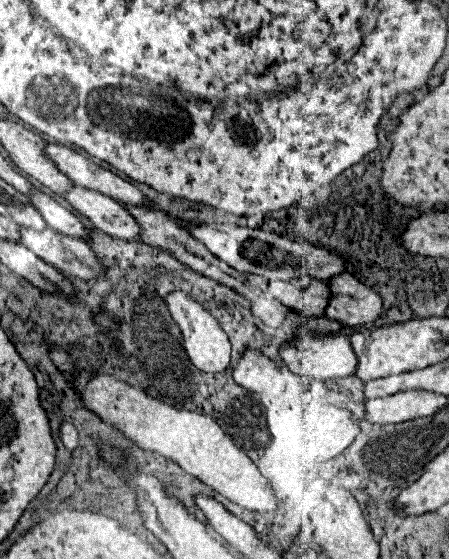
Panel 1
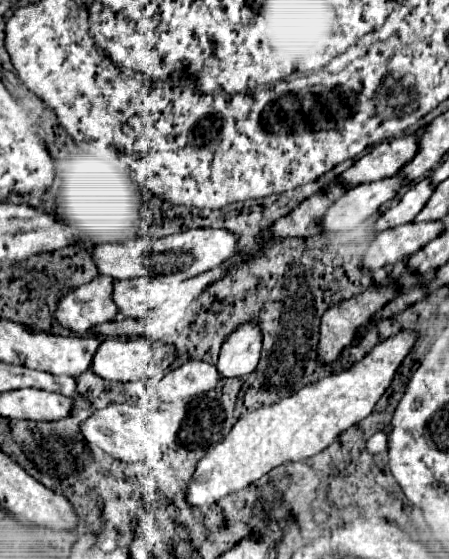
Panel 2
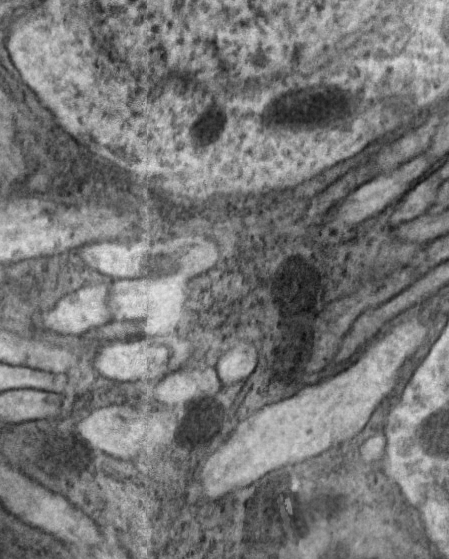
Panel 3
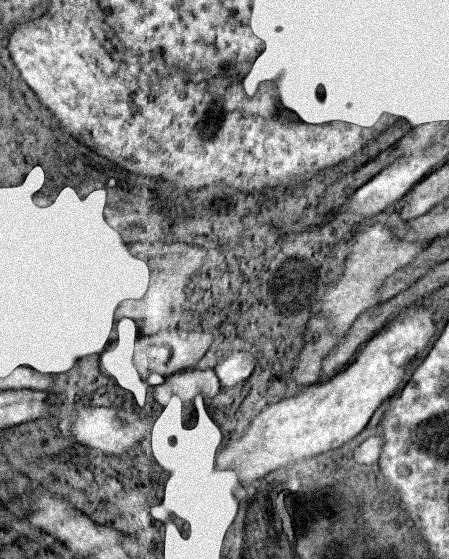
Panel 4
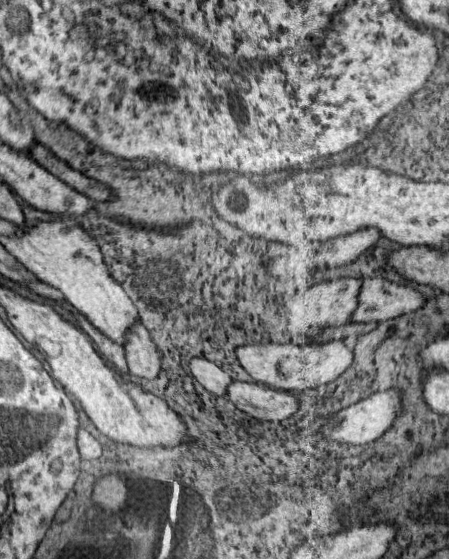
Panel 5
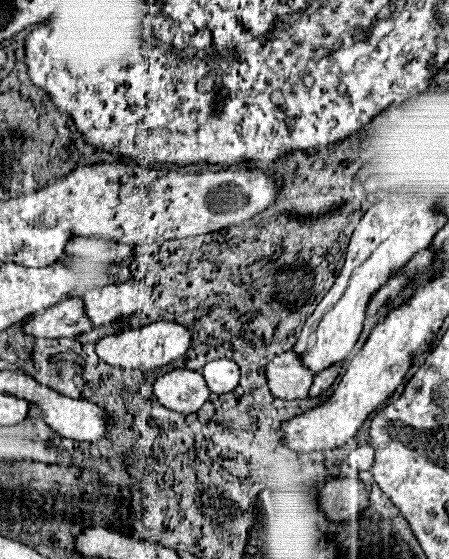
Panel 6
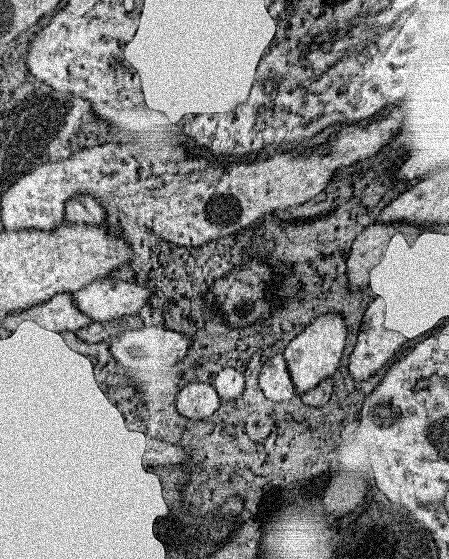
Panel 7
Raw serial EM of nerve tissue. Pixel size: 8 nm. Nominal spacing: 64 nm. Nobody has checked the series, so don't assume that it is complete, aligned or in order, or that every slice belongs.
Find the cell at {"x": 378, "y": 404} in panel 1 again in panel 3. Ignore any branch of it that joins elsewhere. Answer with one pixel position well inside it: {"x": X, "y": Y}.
{"x": 25, "y": 405}

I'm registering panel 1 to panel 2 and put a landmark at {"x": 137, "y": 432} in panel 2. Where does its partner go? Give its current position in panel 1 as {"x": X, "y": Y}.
{"x": 311, "y": 432}

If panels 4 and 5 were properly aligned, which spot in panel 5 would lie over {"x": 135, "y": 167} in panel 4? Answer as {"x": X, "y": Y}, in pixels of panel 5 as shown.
{"x": 314, "y": 163}

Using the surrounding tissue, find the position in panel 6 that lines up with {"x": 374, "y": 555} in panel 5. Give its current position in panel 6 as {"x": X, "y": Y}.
{"x": 83, "y": 552}

